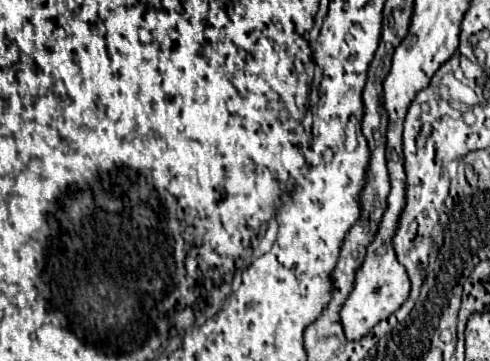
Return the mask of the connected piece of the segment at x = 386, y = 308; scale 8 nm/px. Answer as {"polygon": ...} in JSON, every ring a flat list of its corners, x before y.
{"polygon":[[390,182,390,186,392,186,392,190,388,194,388,206,382,216,380,228,378,228,374,240,366,248,364,262,356,270,354,286,340,310,344,334,346,334,346,340,350,340,350,342,364,338,380,320,384,320,392,312,396,312,404,304,404,300,408,298,408,292,410,292,410,280,406,276,404,266,400,266,400,262,396,260,396,254,394,254,392,242,390,242,396,218,400,216,400,210,404,208,404,188,394,188,394,182]]}

